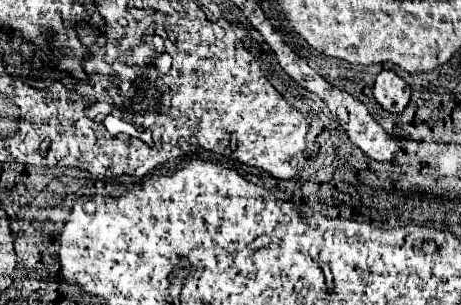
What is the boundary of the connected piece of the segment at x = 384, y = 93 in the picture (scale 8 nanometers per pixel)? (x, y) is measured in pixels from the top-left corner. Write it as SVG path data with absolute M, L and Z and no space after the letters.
M382 70L374 82L374 98L388 112L402 112L410 100L410 86L392 70Z

